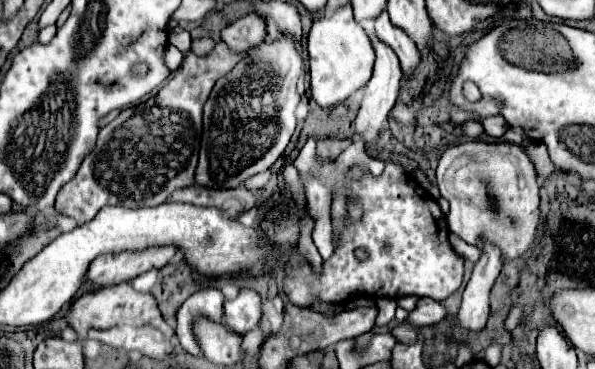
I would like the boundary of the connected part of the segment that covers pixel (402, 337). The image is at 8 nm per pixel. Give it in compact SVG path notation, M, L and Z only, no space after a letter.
M402 322L402 324L394 326L394 328L390 330L390 334L392 334L398 342L402 342L402 344L410 344L412 340L416 340L416 328L410 326L408 322Z

